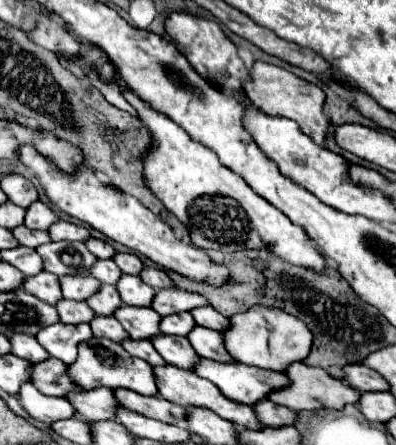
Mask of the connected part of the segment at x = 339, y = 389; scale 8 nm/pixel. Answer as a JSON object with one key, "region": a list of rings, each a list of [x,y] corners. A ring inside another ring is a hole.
{"region":[[[303,362],[289,364],[289,368],[285,368],[283,374],[289,376],[289,384],[285,388],[281,388],[281,392],[271,392],[269,400],[275,402],[275,404],[281,404],[281,406],[287,406],[287,408],[291,408],[295,412],[299,412],[299,410],[317,412],[321,408],[341,410],[345,404],[357,404],[357,398],[361,396],[361,392],[357,392],[355,388],[345,384],[343,380],[331,378],[325,370],[311,368],[311,366],[303,364]]]}

